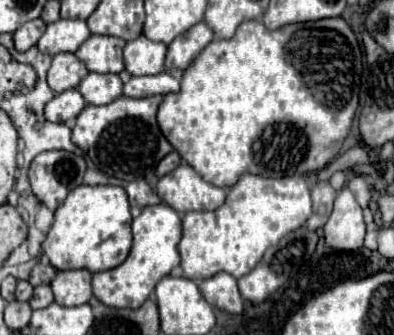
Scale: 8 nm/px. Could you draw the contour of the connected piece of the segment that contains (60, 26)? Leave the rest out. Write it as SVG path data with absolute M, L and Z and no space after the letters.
M59 19L47 25L47 31L37 41L39 51L47 55L57 55L63 51L77 51L77 47L91 35L89 27L81 19Z

